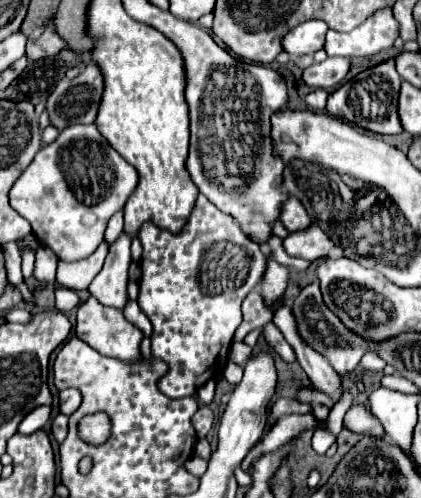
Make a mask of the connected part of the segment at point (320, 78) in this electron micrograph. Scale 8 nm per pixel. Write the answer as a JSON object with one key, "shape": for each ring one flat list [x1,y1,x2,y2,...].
{"shape":[[327,58,321,64,311,64,303,70,303,82,311,88,335,88,349,72,349,58]]}

